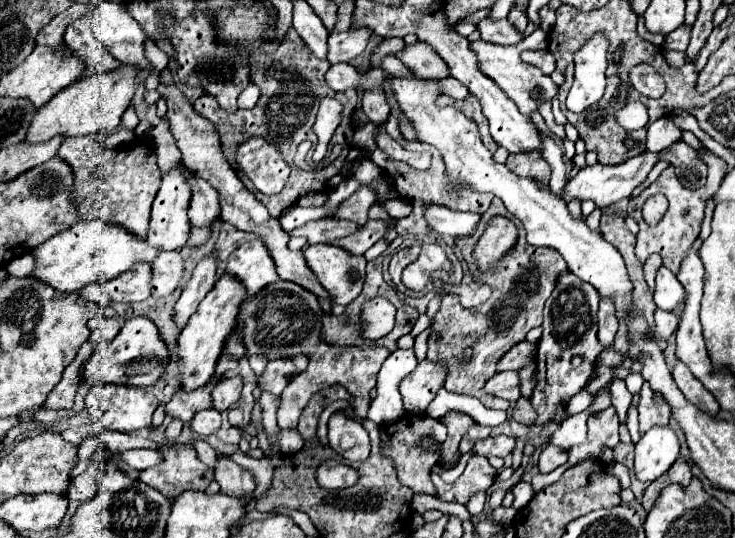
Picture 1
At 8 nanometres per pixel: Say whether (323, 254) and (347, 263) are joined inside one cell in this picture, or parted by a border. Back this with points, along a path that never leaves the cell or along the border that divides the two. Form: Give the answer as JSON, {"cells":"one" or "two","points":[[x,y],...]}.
{"cells":"one","points":[[335,261]]}

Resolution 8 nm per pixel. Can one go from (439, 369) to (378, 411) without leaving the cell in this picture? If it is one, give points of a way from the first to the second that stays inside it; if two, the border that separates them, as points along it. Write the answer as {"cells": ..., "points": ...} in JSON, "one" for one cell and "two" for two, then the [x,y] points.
{"cells":"two","points":[[407,414],[401,393],[399,392],[399,384],[407,374],[415,370],[418,363]]}

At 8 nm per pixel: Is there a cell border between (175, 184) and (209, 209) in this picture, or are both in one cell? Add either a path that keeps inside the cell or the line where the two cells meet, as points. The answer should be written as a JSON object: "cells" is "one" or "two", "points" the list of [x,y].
{"cells":"two","points":[[191,172],[186,177],[186,181],[187,184],[189,184],[189,186],[191,187],[191,201],[188,209],[188,217],[192,225]]}

